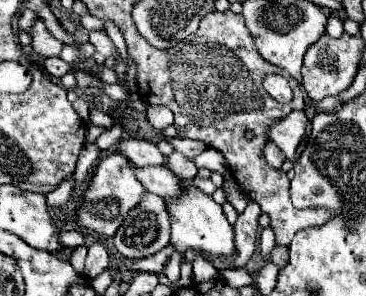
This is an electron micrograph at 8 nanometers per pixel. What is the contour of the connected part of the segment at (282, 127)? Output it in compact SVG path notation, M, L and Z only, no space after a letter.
M291 111L279 123L269 129L269 139L287 155L289 161L295 161L295 151L305 135L307 129L307 115L305 111Z

